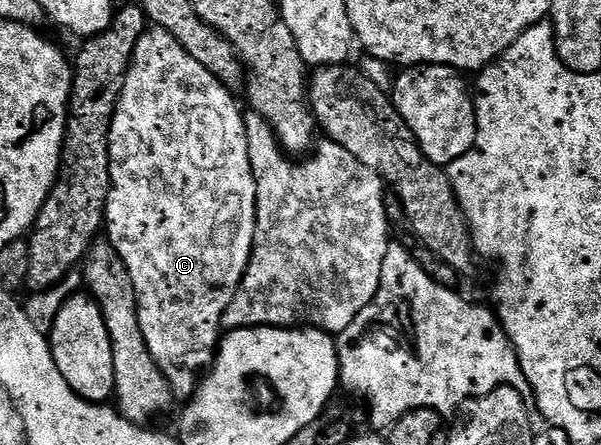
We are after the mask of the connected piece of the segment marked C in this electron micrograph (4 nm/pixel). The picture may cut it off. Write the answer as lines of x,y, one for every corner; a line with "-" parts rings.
149,28
139,40
139,44
135,44
133,59
125,77
121,99
117,102
117,111
109,133
109,167
113,188
109,191
109,199
105,202
103,230
107,235
107,241
113,245
131,276
131,284
135,288
137,297
137,315
143,332
143,340
155,364
159,364
163,376
169,381
173,397
177,400
192,398
207,368
212,366
217,347
223,337
221,325
223,314
227,312
243,280
253,251
255,220
257,219
257,189
249,159
251,135
247,129
246,115
241,115
241,110
233,98
236,98
234,91
228,90
220,80
213,78
211,72
207,72
207,68
203,68
203,64
196,62
187,53
187,48
183,48
183,44
179,44
179,40
171,36
171,32
160,28

